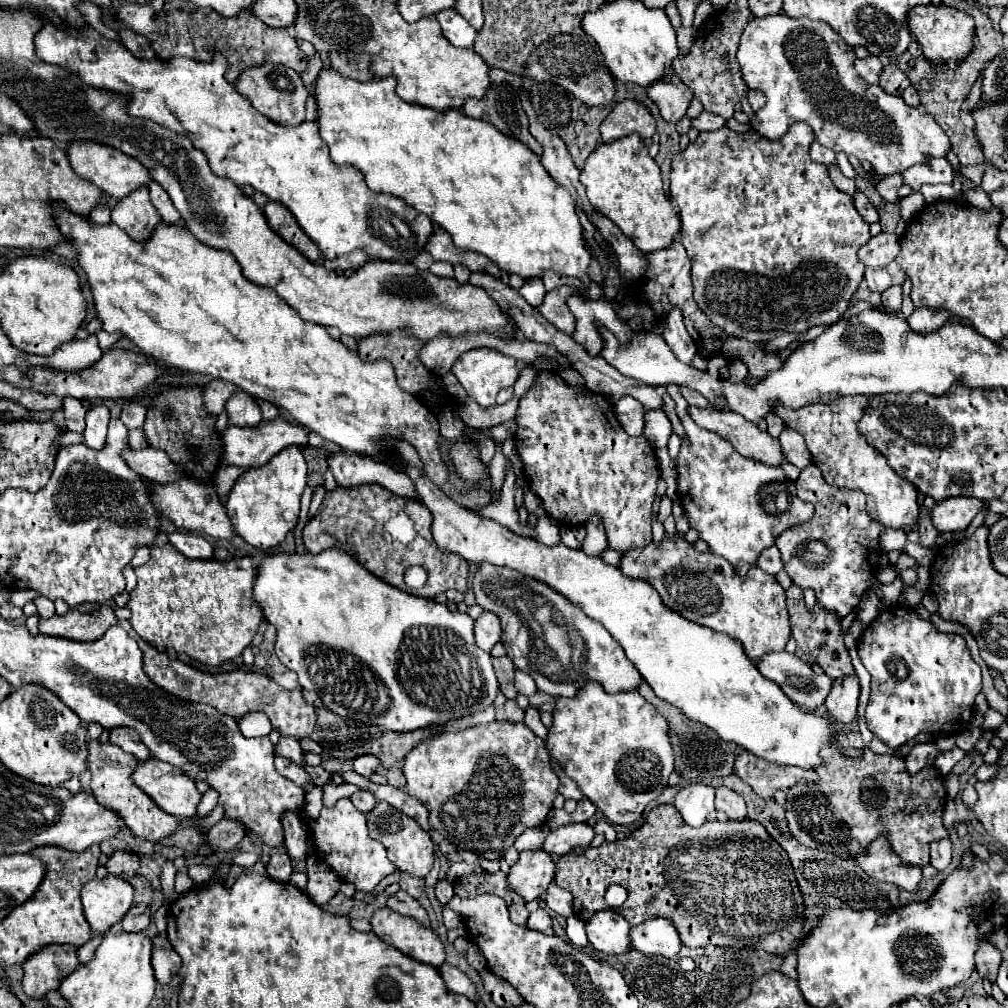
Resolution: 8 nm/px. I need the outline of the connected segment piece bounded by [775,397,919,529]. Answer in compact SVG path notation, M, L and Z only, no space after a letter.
M839 397L831 403L815 403L795 411L777 407L775 413L785 421L787 427L803 435L813 463L821 469L823 479L831 487L863 491L867 495L867 513L875 521L893 529L909 529L917 525L917 489L903 477L897 477L887 465L885 457L857 433L857 421L861 419L865 401L867 397Z

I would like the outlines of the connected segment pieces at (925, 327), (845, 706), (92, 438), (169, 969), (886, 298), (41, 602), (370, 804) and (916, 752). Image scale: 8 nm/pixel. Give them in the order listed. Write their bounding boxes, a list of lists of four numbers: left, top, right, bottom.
[[907,309,951,335],[825,677,859,725],[85,405,109,449],[151,935,181,983],[883,285,901,313],[33,597,55,617],[351,791,377,815],[905,743,939,775]]

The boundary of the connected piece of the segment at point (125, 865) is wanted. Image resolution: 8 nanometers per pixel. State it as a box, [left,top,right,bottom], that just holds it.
[105,849,141,879]

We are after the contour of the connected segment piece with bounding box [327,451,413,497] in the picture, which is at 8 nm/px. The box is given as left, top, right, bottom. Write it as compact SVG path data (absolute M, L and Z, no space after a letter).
M331 453L327 457L329 469L339 487L353 487L363 483L379 483L381 487L395 491L399 495L413 497L413 485L409 477L385 463L377 463L371 457L361 457L359 453Z

